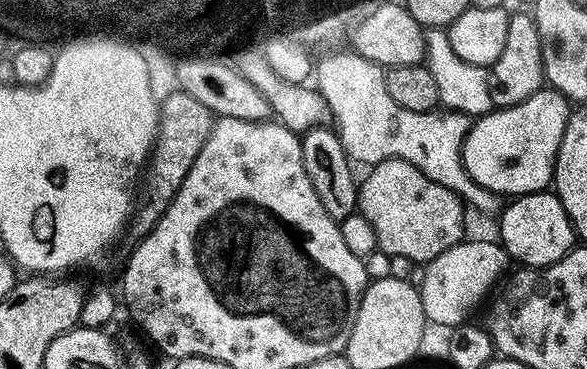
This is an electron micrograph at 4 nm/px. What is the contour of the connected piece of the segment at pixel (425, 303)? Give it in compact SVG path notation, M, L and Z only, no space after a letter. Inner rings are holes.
M464 239L439 253L437 258L426 263L423 280L419 282L422 310L428 323L434 327L443 326L445 330L466 323L486 290L508 271L510 264L510 257L498 241L475 242Z

